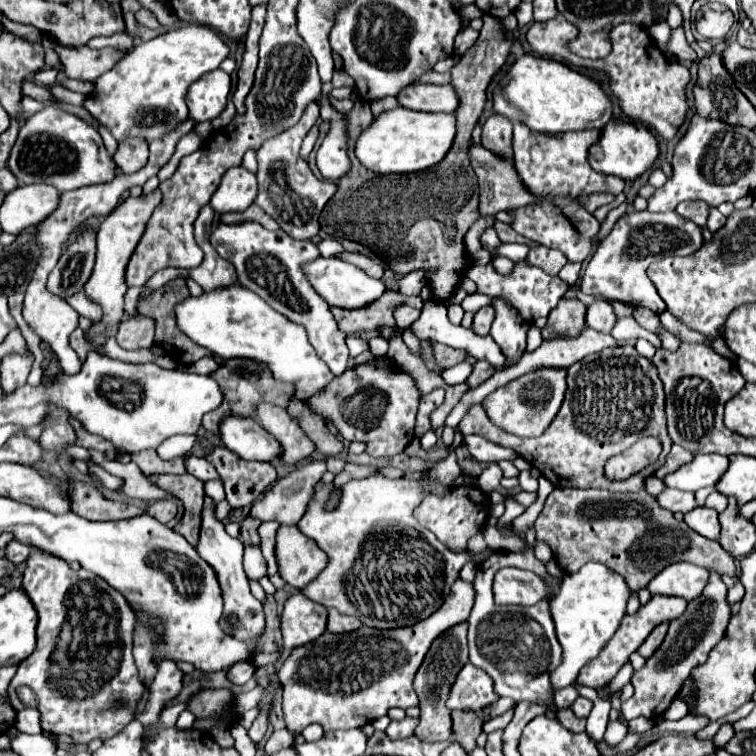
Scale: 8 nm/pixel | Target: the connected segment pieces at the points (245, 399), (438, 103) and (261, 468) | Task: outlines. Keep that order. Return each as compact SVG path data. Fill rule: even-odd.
M226 361L222 367L218 367L218 371L212 375L212 379L216 379L216 383L220 383L220 389L224 391L224 403L216 411L204 415L202 427L216 437L220 437L218 427L224 417L228 417L228 415L254 417L258 403L272 403L272 405L284 407L284 403L288 403L288 399L292 397L292 387L288 387L288 383L280 383L280 381L272 379L272 375L268 375L266 367L258 367L258 363L252 363L252 361Z
M414 83L408 85L400 95L398 103L414 109L414 111L430 111L430 113L456 113L458 95L454 85L424 85Z
M202 441L202 449L204 457L220 473L226 489L226 499L232 507L252 505L276 481L272 463L240 459L226 447L210 447L208 441Z

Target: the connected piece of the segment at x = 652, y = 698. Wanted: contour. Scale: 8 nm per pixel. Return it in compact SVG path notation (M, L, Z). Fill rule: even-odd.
M710 573L710 575L712 579L708 581L704 595L688 603L688 611L680 619L674 619L670 623L664 643L646 661L644 669L634 671L632 675L634 695L622 705L622 717L626 721L634 717L646 717L646 719L660 717L674 701L676 691L680 691L680 683L692 673L694 667L702 665L708 659L708 653L712 651L712 647L724 637L724 631L730 619L730 607L726 603L726 585L722 583L720 575L716 573Z

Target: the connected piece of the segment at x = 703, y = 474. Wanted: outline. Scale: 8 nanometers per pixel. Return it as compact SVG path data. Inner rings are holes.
M696 455L696 459L680 471L664 477L668 487L676 487L682 491L696 491L700 487L710 487L720 481L720 477L728 469L728 457L724 455Z

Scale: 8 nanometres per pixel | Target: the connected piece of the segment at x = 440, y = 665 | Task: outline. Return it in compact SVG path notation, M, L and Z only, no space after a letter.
M458 623L450 629L446 629L444 633L440 633L432 647L428 649L416 679L414 679L414 691L420 699L420 725L416 727L416 737L418 739L426 739L426 741L448 741L452 737L452 719L450 719L450 711L446 707L448 701L448 691L452 687L452 683L456 681L456 675L460 673L460 669L468 663L468 641L466 641L466 631L468 631L468 623Z

